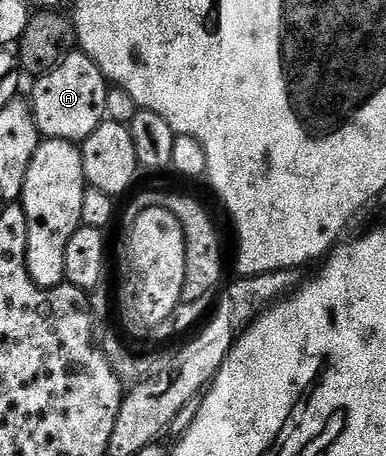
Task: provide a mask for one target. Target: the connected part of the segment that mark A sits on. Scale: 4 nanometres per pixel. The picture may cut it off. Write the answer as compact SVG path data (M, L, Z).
M81 50L69 52L48 72L43 72L37 77L34 89L30 92L30 108L34 111L32 124L43 133L43 137L51 140L69 140L81 142L102 125L107 119L106 112L106 88L108 81L106 76L96 66L91 56Z

